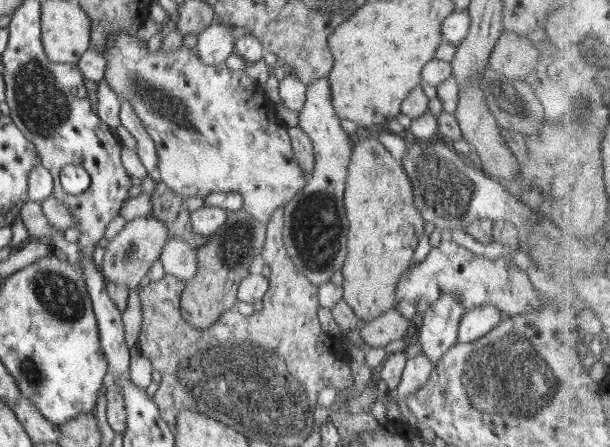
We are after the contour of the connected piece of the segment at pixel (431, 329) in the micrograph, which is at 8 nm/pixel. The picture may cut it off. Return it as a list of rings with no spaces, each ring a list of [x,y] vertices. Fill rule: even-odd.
[[[456,293],[438,297],[424,311],[417,343],[420,343],[422,354],[433,362],[433,366],[458,341],[460,320],[465,311],[461,298]]]

